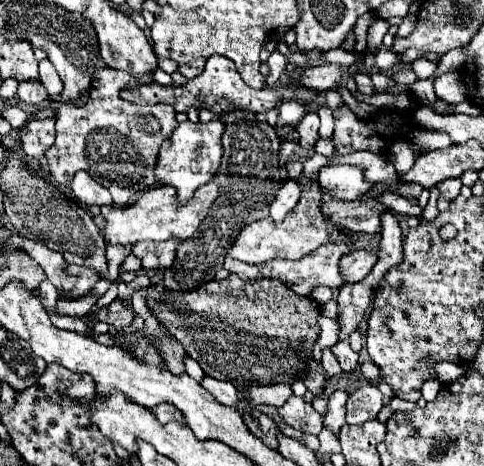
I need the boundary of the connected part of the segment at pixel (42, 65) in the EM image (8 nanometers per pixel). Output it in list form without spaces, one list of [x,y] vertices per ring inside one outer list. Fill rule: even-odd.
[[[49,60],[39,62],[39,76],[41,76],[39,80],[45,86],[49,96],[59,96],[63,92],[63,80],[59,78],[57,70],[53,68],[53,64]]]

